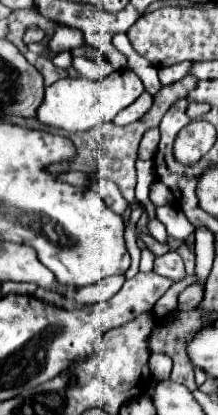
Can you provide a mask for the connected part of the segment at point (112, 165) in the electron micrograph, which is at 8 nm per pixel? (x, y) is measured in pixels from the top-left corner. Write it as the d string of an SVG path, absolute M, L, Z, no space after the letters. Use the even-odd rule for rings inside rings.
M186 75L184 79L162 87L156 97L154 97L154 107L150 109L150 113L144 119L138 119L130 125L118 127L114 123L104 123L100 127L94 127L86 133L64 133L60 131L60 135L66 135L74 145L76 145L76 157L70 161L60 161L54 163L54 173L66 173L66 171L84 171L84 173L98 173L98 177L108 177L110 181L114 181L122 195L128 199L130 207L138 207L138 201L134 197L134 187L136 187L136 151L138 145L144 137L144 133L152 127L158 127L158 121L162 121L164 113L172 107L172 103L176 103L178 99L186 97L190 93L190 89L194 89L194 85L198 85L198 77L194 75Z

